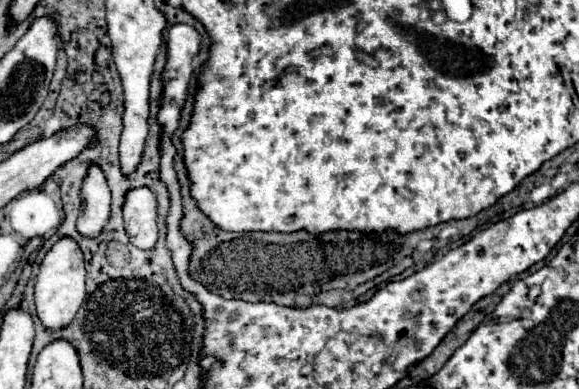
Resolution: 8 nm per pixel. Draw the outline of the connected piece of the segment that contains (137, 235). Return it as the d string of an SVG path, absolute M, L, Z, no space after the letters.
M133 188L125 196L123 220L131 244L137 248L153 248L157 242L157 202L149 188Z

